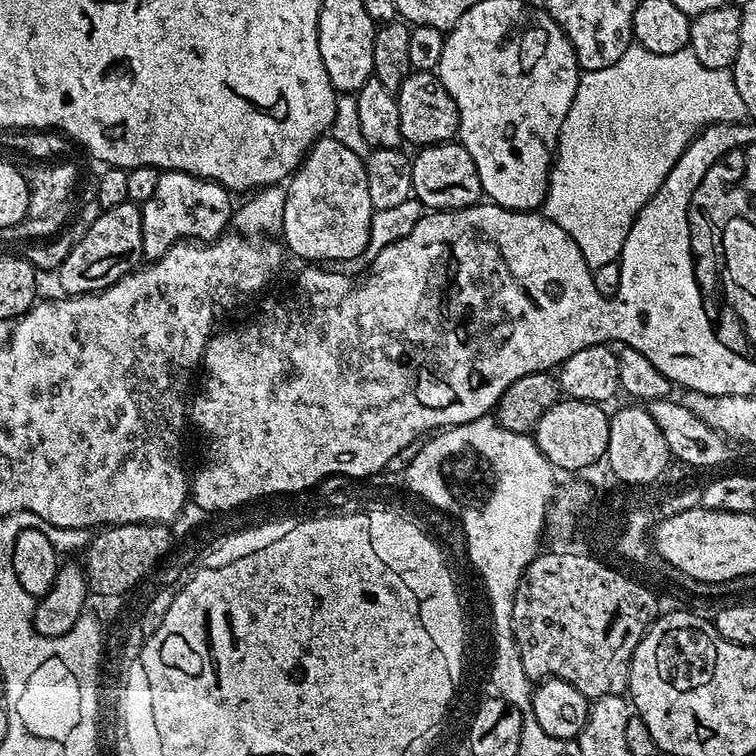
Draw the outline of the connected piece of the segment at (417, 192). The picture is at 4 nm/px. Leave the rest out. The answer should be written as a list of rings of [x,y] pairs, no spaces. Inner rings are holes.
[[[459,142],[426,144],[412,156],[412,195],[428,210],[468,208],[481,203],[484,191],[474,158]]]

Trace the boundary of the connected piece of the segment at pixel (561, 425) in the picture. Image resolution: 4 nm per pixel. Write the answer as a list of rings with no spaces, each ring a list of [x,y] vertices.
[[[561,398],[556,401],[542,418],[538,418],[534,429],[534,439],[538,450],[548,459],[552,467],[557,470],[565,468],[568,472],[576,472],[579,468],[588,468],[591,464],[596,464],[605,459],[608,455],[608,443],[610,442],[610,426],[608,425],[610,416],[605,409],[599,404],[592,404],[589,400],[569,400]]]

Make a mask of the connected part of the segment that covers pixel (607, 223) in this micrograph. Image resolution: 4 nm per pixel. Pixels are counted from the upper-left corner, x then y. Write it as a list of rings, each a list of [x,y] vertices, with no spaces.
[[[630,47],[614,66],[581,75],[574,102],[570,102],[570,110],[566,110],[562,130],[556,139],[543,215],[574,238],[589,268],[619,261],[630,226],[662,182],[666,182],[688,143],[711,125],[738,124],[747,116],[742,94],[738,94],[738,86],[729,69],[702,66],[688,48],[674,54],[650,54],[645,48]]]

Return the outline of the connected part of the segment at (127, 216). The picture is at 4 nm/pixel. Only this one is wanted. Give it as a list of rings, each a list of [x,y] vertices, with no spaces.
[[[131,202],[103,209],[82,240],[74,246],[61,262],[61,293],[69,296],[85,296],[91,292],[101,292],[122,277],[127,276],[144,260],[142,250],[142,214],[140,205]]]

